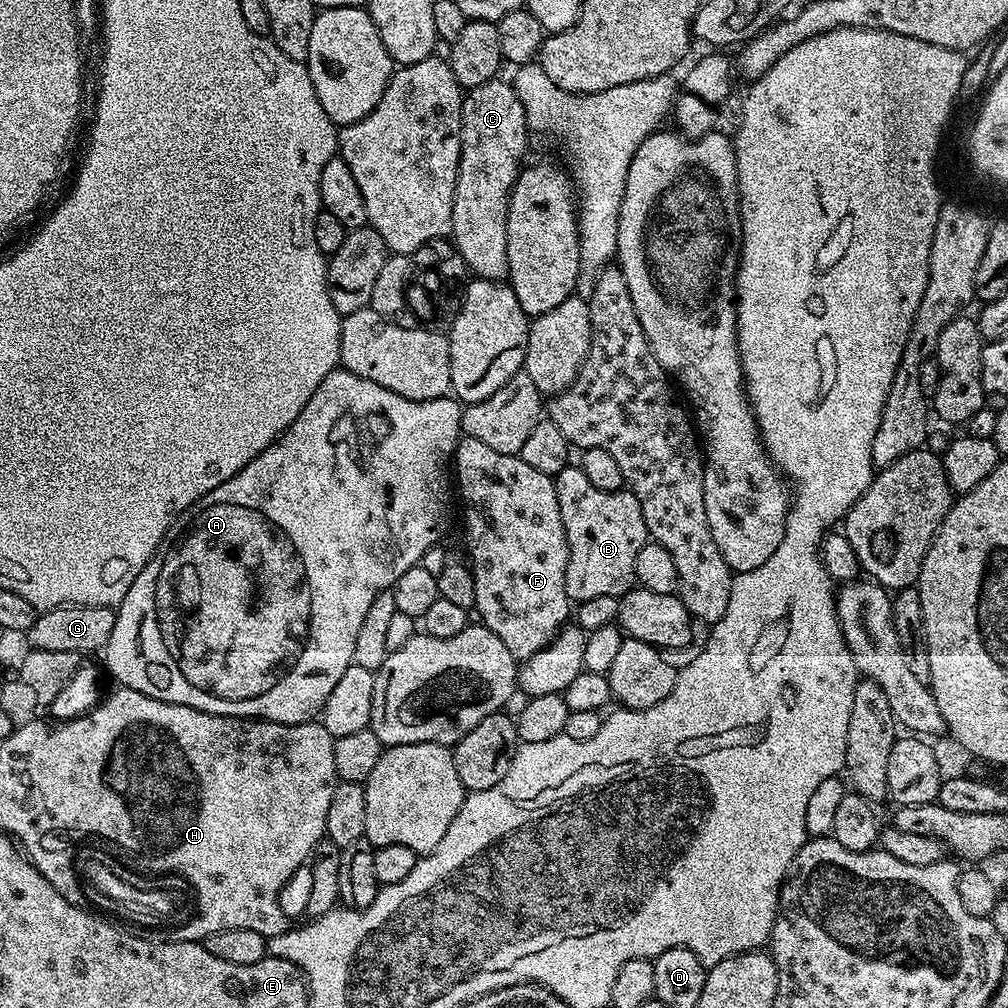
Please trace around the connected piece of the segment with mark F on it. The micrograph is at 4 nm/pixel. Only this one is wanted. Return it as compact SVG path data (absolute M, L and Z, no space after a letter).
M464 436L456 446L454 453L454 480L460 483L458 488L458 500L464 503L464 544L468 547L467 559L474 574L474 594L476 595L476 610L481 615L480 624L489 628L510 650L510 654L516 661L525 662L529 658L538 654L546 647L566 624L570 616L570 601L566 594L566 562L568 561L568 539L562 526L562 514L558 510L558 494L556 493L556 481L546 474L538 474L534 466L526 466L519 456L510 454L498 454L498 450L490 450L490 446L485 446L483 442L478 442L478 438Z

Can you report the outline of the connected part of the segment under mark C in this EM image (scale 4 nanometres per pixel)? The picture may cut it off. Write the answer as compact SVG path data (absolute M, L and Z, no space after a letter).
M497 78L490 82L482 82L482 86L471 89L463 97L463 120L461 122L461 158L458 162L457 180L454 186L453 198L453 222L450 233L450 240L453 240L454 251L464 260L464 267L473 277L481 280L498 280L501 282L508 279L508 259L506 258L506 218L508 217L508 203L512 197L512 187L516 184L516 178L520 174L524 151L528 148L528 136L530 129L526 122L526 110L522 110L522 102L518 102L518 94L512 89L511 83L507 79Z

